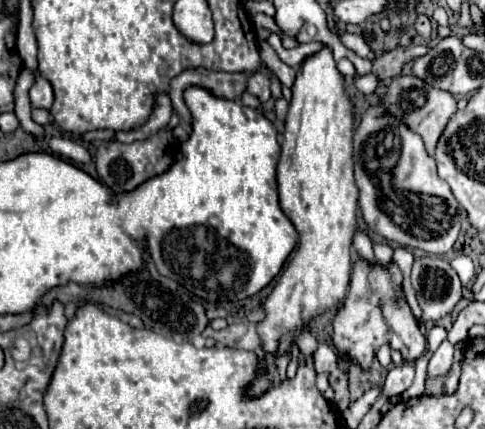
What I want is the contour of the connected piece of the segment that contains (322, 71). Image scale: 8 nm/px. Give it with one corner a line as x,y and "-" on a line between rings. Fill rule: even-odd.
329,45
301,63
291,91
293,97
285,119
277,183
281,209
295,225
299,243
279,283
263,305
265,319
257,325
257,331
265,355
261,359
263,373
251,385
253,395
267,391
275,377
275,367
269,363
269,357
275,357
279,337
283,333
301,333
311,319
331,309
337,301
343,301
353,271
351,243
357,231
355,217
359,197
353,179
355,103
345,93
345,79
335,65

